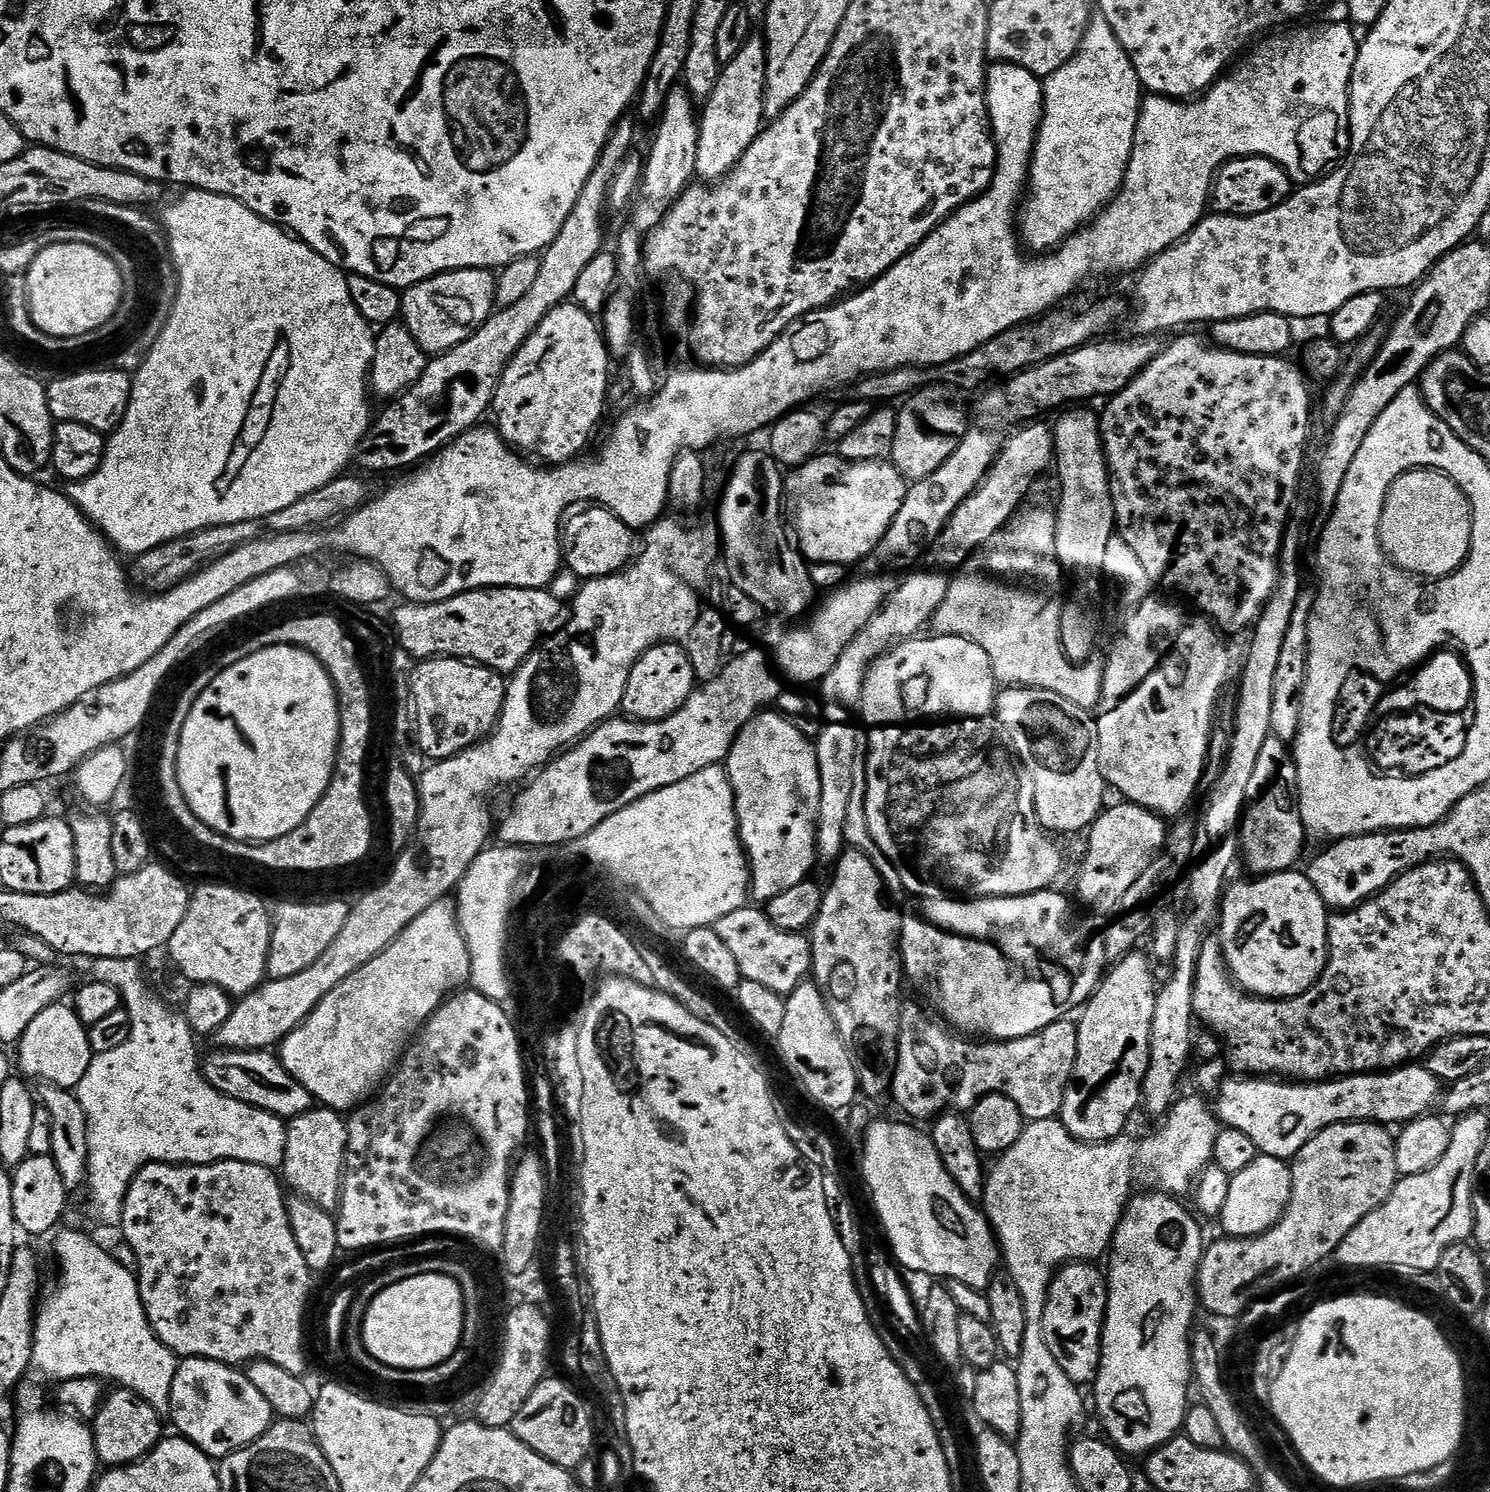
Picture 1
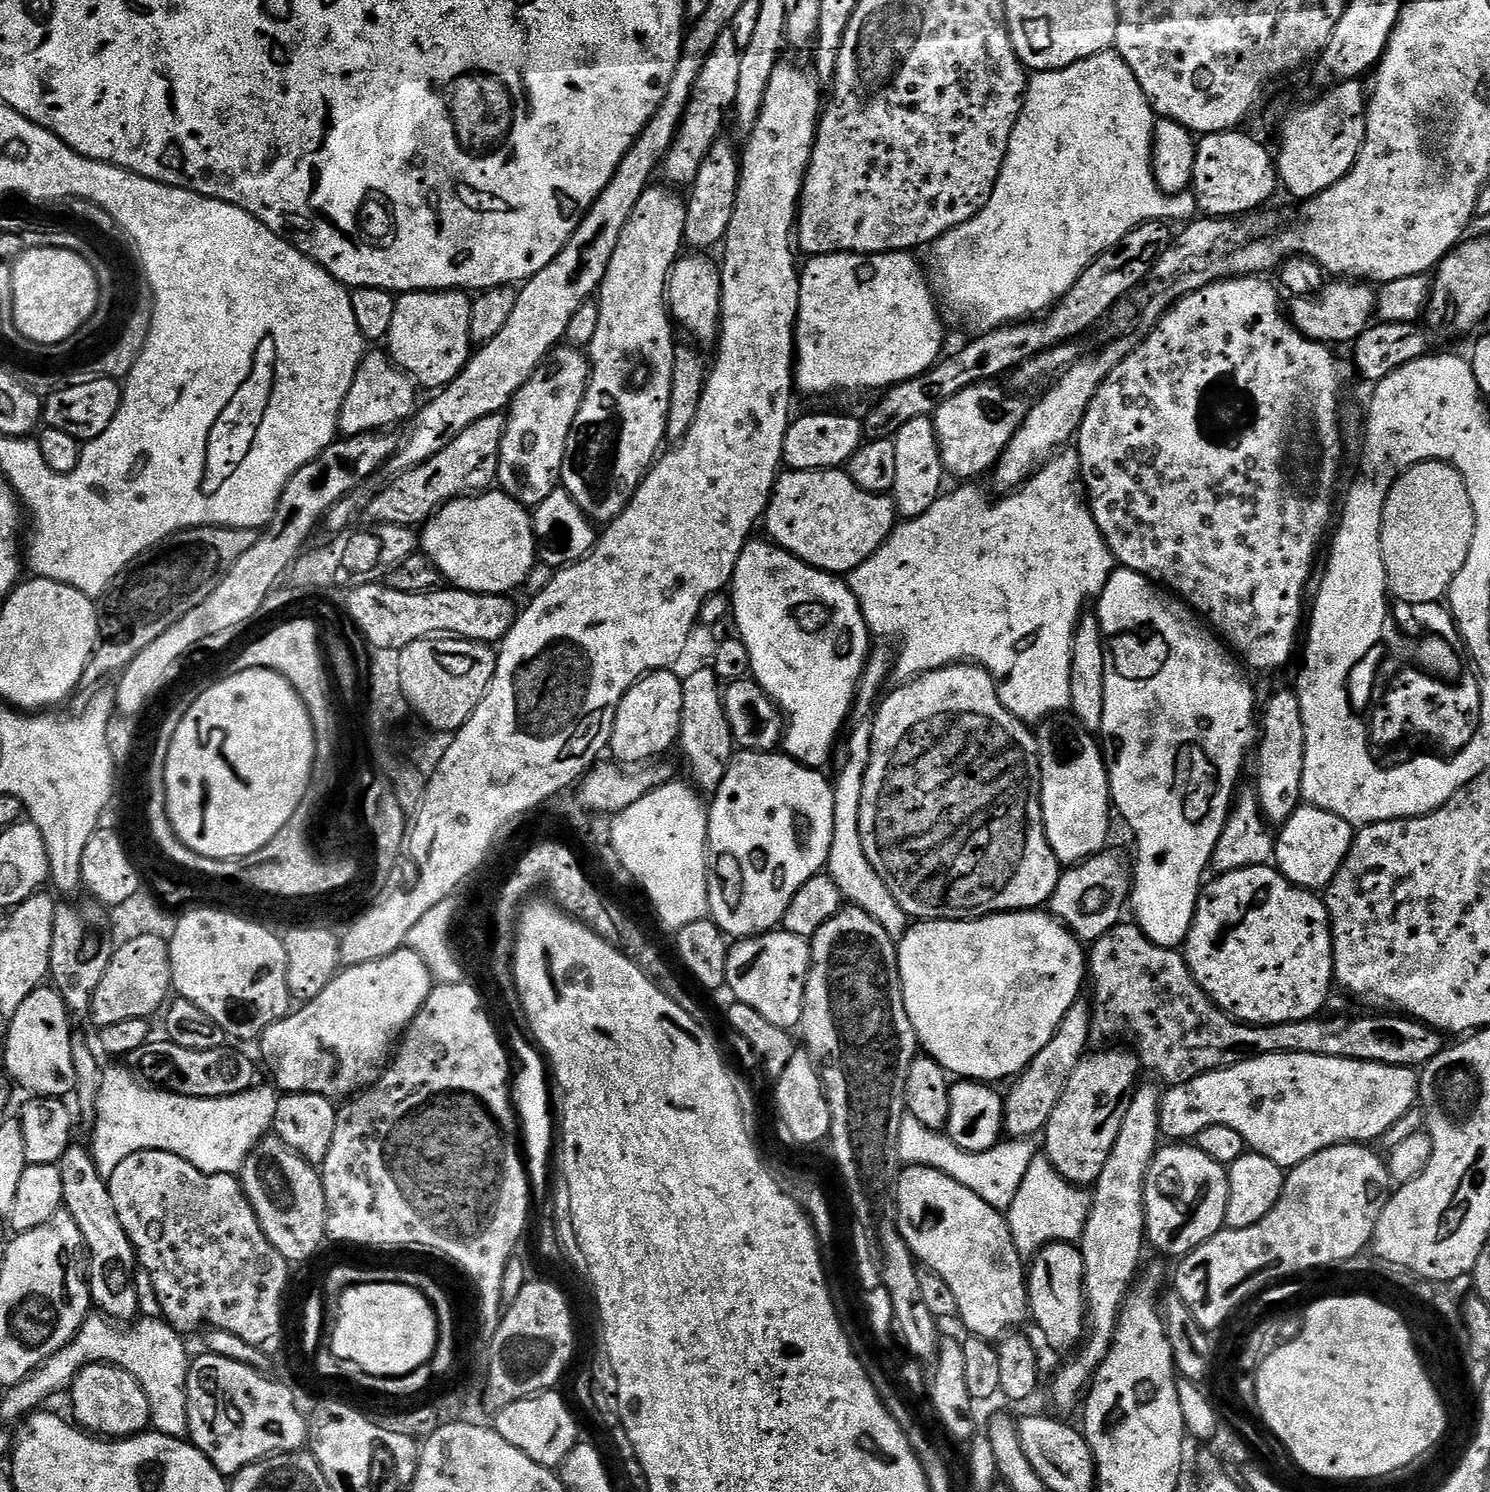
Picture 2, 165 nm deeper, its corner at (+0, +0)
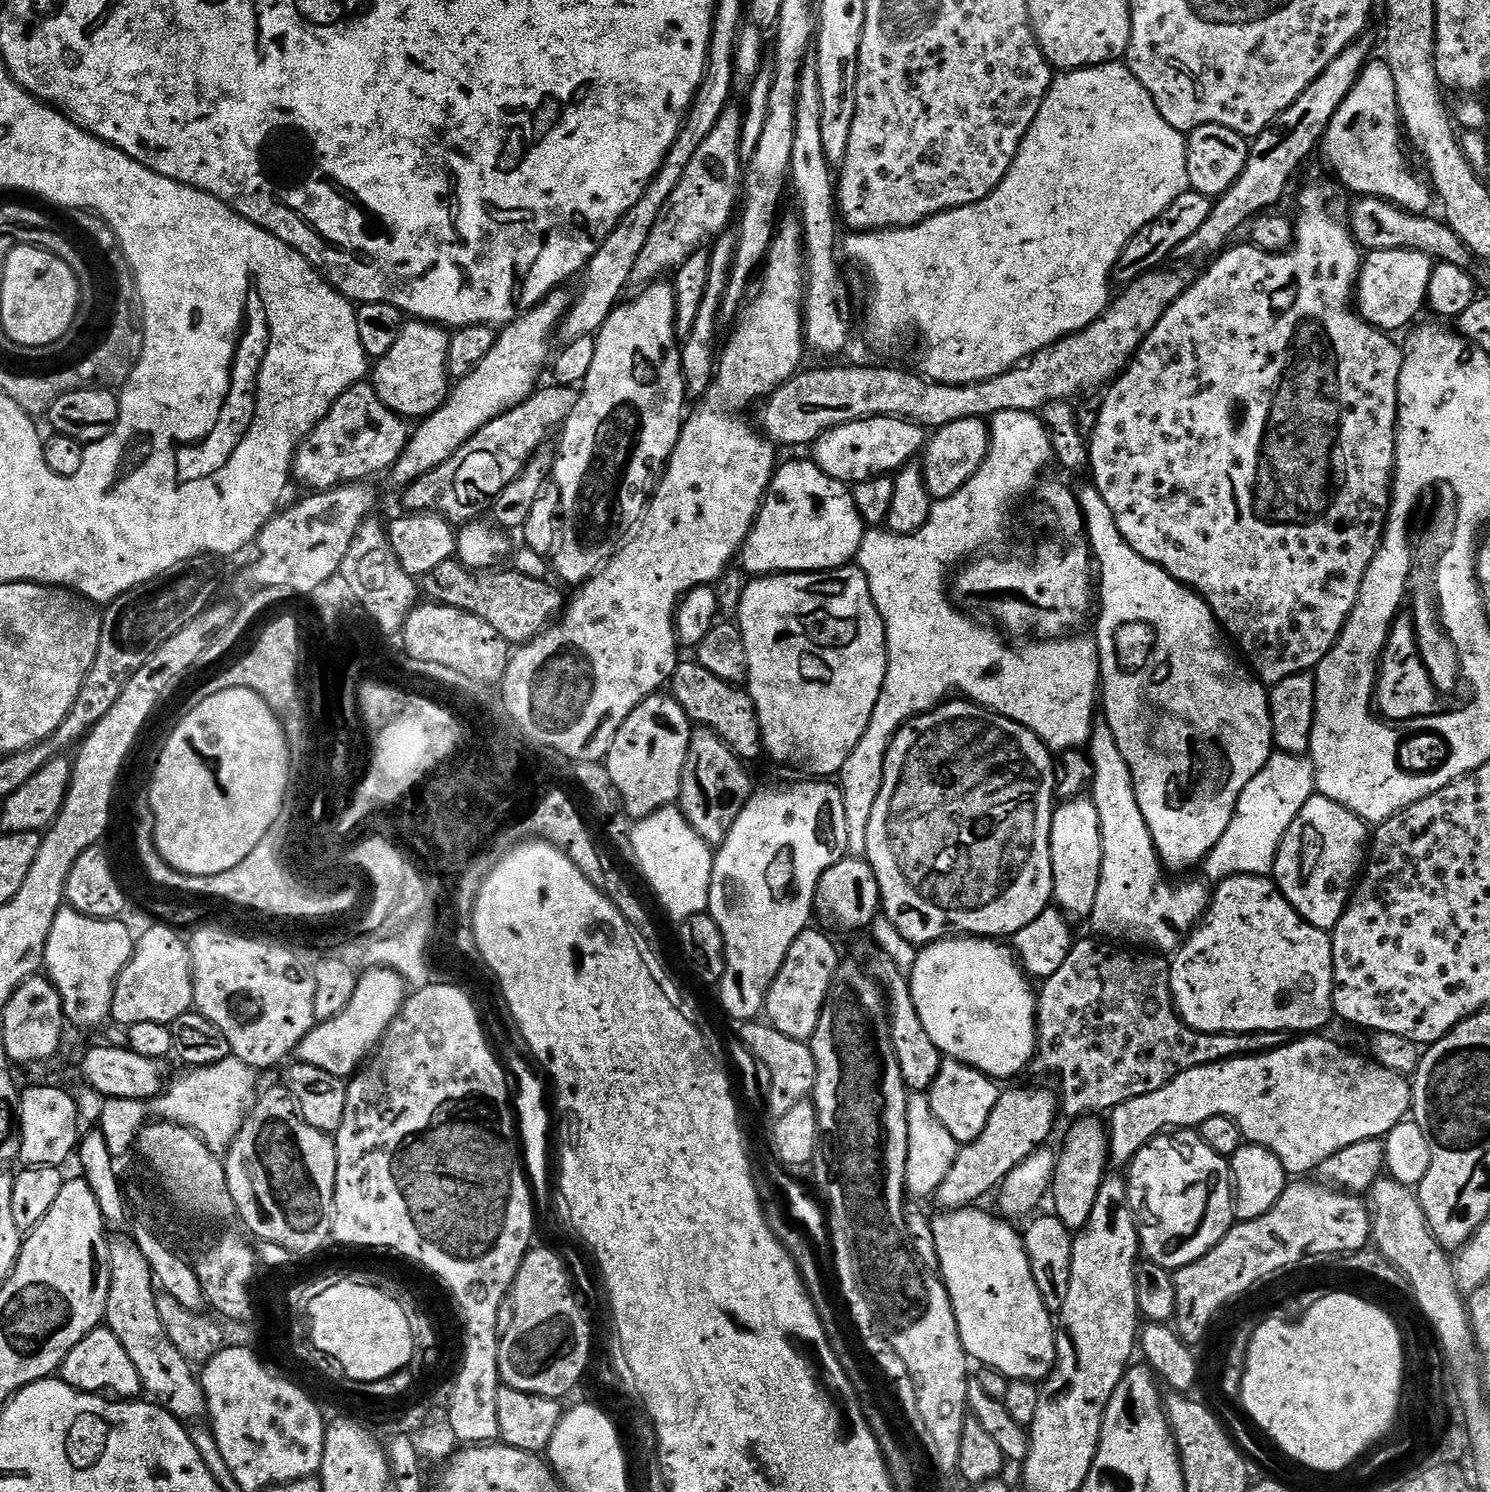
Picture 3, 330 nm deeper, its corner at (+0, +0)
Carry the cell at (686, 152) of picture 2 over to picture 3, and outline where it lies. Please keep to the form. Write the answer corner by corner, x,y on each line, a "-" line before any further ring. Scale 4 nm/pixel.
729,106
722,110
714,130
710,130
710,135
694,153
690,166
686,166
682,182
678,182
674,194
666,198
666,206
662,206
662,214
658,214
654,230
650,230
650,238
646,238
646,246
642,246
638,262
634,262
633,285
647,286
659,281
660,272
671,273
679,268
686,258
701,251
729,227
728,222
731,218
733,221
742,194
742,161
739,154
742,126
743,115
739,107

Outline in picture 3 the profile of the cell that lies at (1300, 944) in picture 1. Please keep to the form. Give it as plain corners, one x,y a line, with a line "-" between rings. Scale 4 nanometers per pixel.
1232,876
1215,885
1208,902
1208,911
1190,935
1181,943
1171,957
1168,969
1168,985
1172,991
1172,1002
1187,1028
1196,1032
1222,1032
1225,1034
1251,1034
1254,1032
1287,1032
1289,1034
1316,1034
1334,1020
1332,991
1334,990
1334,958
1332,957
1332,937
1327,931
1316,929
1303,920
1294,906
1277,888
1274,879
1266,876

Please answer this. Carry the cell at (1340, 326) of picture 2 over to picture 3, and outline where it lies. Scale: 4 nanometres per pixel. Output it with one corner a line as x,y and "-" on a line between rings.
1418,250
1368,252
1363,257
1354,289
1356,311
1367,324
1379,328
1381,332
1396,334
1399,328
1407,329
1413,323
1411,320
1420,311
1425,311
1433,267
1432,257

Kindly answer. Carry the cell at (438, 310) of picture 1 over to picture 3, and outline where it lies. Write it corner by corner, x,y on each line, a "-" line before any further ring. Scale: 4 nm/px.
412,318
404,323
402,334
398,334
398,339
390,349
390,354
379,357
370,372
372,389
376,391
378,398
382,398
382,402
386,402
390,410
394,410
405,418
411,418
411,416
423,418
431,412
437,412
444,405
450,391
450,377
446,366
446,358
450,350
448,337
449,333
445,329
438,324
429,324
427,320

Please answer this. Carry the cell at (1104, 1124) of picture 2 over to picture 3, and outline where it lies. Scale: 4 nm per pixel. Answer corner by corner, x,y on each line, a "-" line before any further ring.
1080,1118
1068,1132
1060,1156
1055,1157
1050,1185
1051,1211
1069,1230
1079,1230
1090,1222
1090,1210
1104,1184
1106,1169
1110,1164
1110,1137
1105,1121
1100,1118

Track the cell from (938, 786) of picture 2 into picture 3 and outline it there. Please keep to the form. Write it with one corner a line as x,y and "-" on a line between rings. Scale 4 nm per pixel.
952,698
947,702
935,707
931,712
923,712
920,716
908,720
896,732
895,738
890,742
888,753
884,759
884,777
882,778
882,786
878,790
878,798
874,802
874,810
870,810
870,826
866,826
866,859
870,867
874,870
874,874
878,878
878,886
880,887
880,903
882,905
883,915
898,930
898,934
902,934
902,938
909,940
911,944
923,946
932,944
936,940
946,940
949,938
959,938
962,936
979,936
981,938
1011,938
1015,936
1018,930
1022,930
1022,926
1030,926
1030,922
1034,922
1034,918
1038,918
1053,903
1052,894
1052,863
1050,862
1050,826
1052,825
1052,814
1054,811
1054,803
1052,799
1057,799
1057,765
1052,764
1054,759
1053,753
1047,744
1044,744
1031,732
1026,726
1022,726
1018,722
1014,722
1005,716
999,716
996,712
991,712
988,708
983,708
980,704
973,704
967,698

